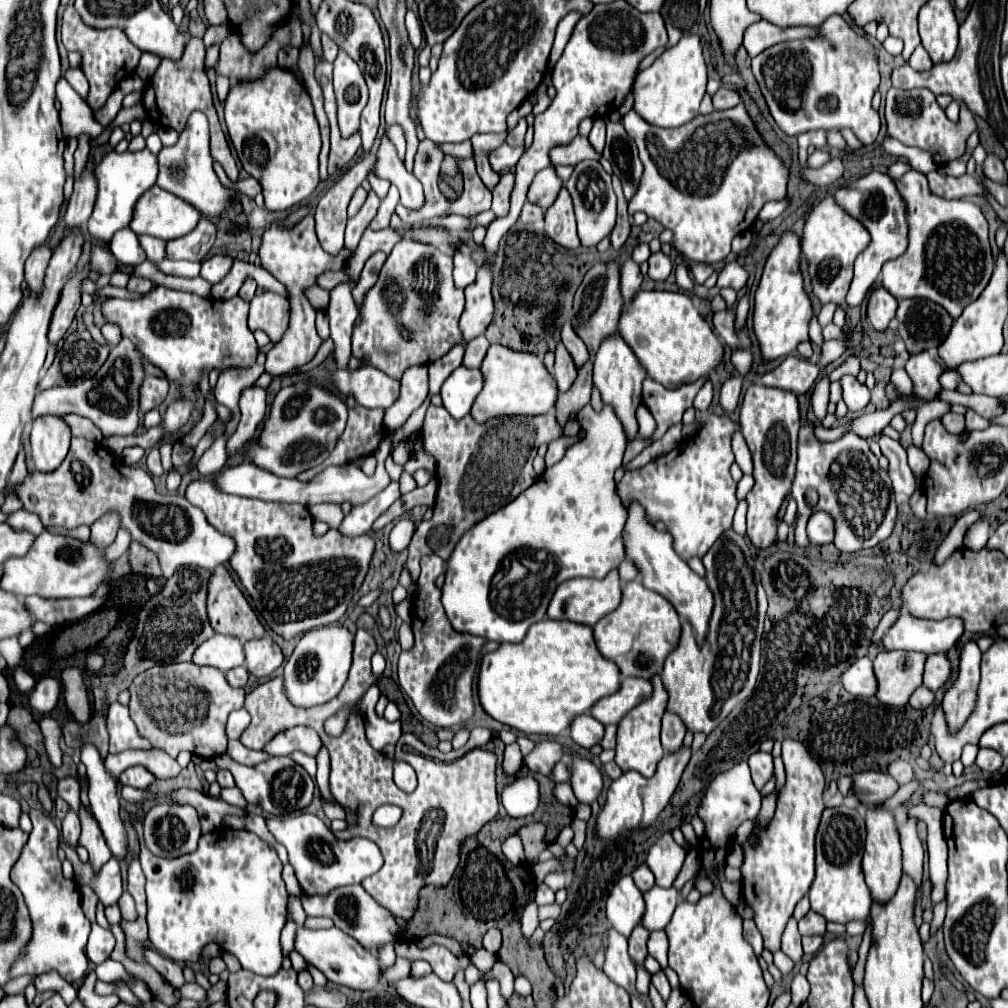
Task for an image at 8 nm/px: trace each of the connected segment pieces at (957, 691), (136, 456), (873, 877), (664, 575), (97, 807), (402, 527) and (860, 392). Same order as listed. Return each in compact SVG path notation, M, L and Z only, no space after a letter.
M968 641L960 649L958 673L950 681L942 699L950 729L958 729L958 725L964 725L966 717L970 715L970 709L974 709L978 681L980 681L980 655L982 653L976 641Z
M128 447L122 452L122 462L129 466L138 463L145 455L145 450L141 447Z
M868 807L866 811L866 851L862 859L862 871L866 877L866 885L872 889L872 899L888 901L898 889L898 881L902 875L902 847L900 833L892 811L884 807Z
M630 501L628 503L628 521L624 525L624 545L626 545L626 559L630 559L636 567L638 567L638 577L642 581L642 585L650 591L660 593L664 599L668 599L676 613L690 621L698 643L702 643L702 637L706 637L706 625L714 607L714 597L710 595L710 589L706 585L706 581L694 573L686 561L674 551L672 547L672 535L668 531L658 531L648 519L646 519L646 511L638 501Z
M94 745L82 747L82 763L86 765L86 773L90 781L90 787L88 787L90 805L102 829L106 845L110 847L112 857L116 861L124 861L128 853L128 835L118 815L120 803L116 795L116 779L108 777L108 771L104 769L104 761Z
M400 519L392 531L390 531L390 537L388 537L388 543L390 543L390 549L392 551L404 551L412 539L416 531L416 523L412 519Z
M844 375L840 379L840 385L842 385L842 401L848 405L850 411L860 411L868 405L870 391L866 389L866 385L858 383L854 375Z

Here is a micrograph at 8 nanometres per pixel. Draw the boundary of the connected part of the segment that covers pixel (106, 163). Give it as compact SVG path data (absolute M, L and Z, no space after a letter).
M148 149L136 151L136 153L134 151L106 153L96 167L98 199L96 199L92 217L88 221L90 235L96 241L108 243L116 231L128 227L130 217L134 213L134 201L138 201L138 197L156 183L156 175L158 175L158 159Z

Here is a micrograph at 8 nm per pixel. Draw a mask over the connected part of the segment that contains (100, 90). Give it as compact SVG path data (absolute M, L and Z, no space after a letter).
M72 5L66 7L64 17L62 17L62 43L68 51L80 51L82 53L82 71L90 83L90 91L88 91L88 105L92 109L100 109L106 101L106 97L110 95L110 91L114 91L118 87L118 83L132 75L138 59L142 55L142 51L130 43L130 39L124 37L124 33L120 29L94 29L88 27L86 23L82 23L82 17L76 13L76 9Z

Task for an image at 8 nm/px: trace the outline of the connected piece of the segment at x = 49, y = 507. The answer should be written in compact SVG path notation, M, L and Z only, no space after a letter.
M72 437L66 459L52 473L34 471L12 489L12 493L22 501L22 509L36 513L44 527L60 525L74 529L80 525L92 525L106 513L120 515L120 527L130 531L132 541L138 541L148 551L156 553L162 577L170 577L178 567L198 565L204 569L214 569L228 563L230 553L234 553L234 541L218 531L206 521L204 513L190 505L186 497L176 493L158 493L148 471L139 466L125 469L125 476L118 473L114 457L94 441L84 437Z

